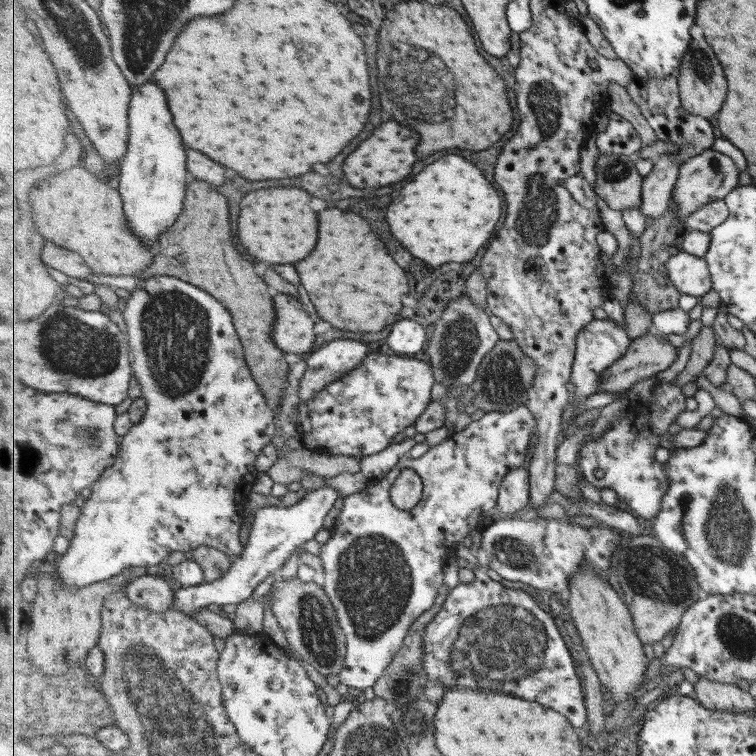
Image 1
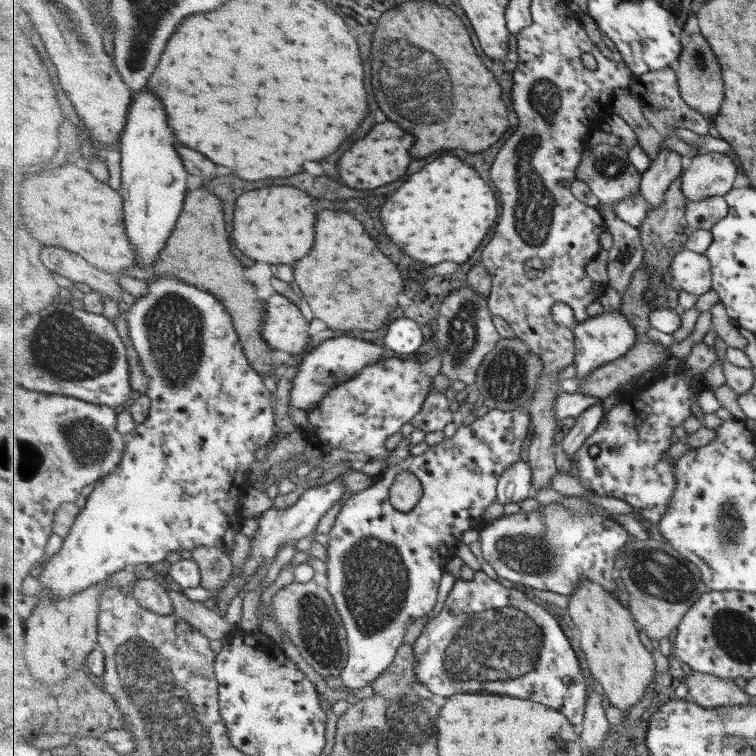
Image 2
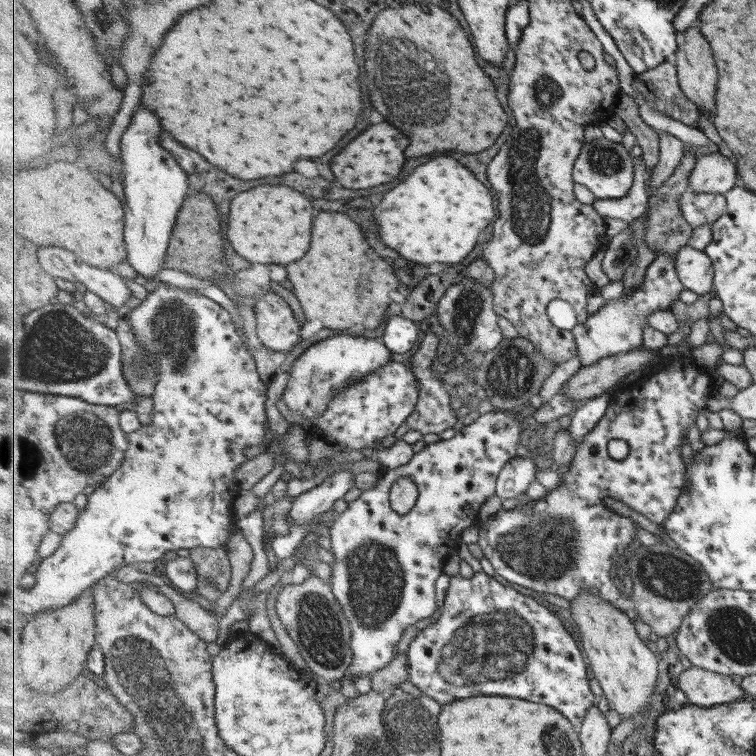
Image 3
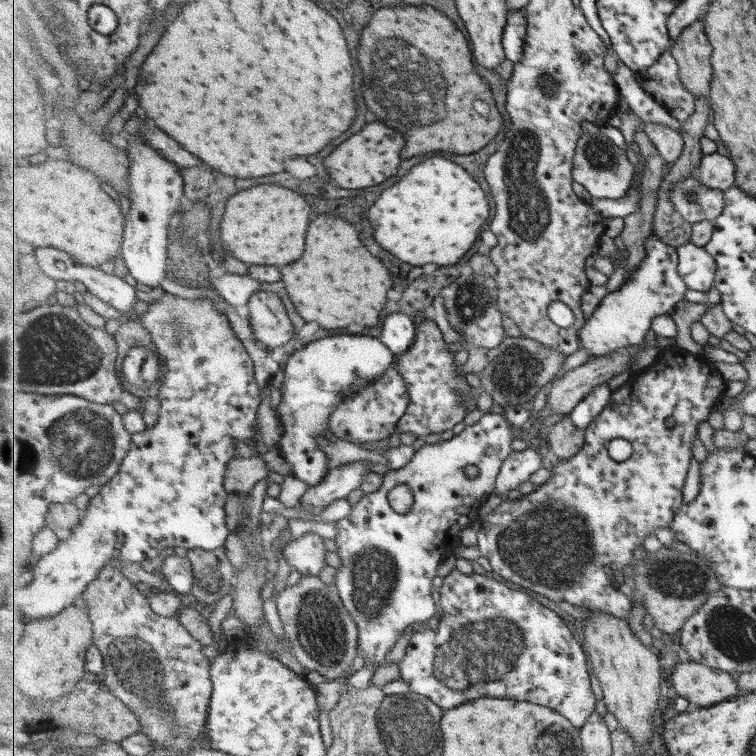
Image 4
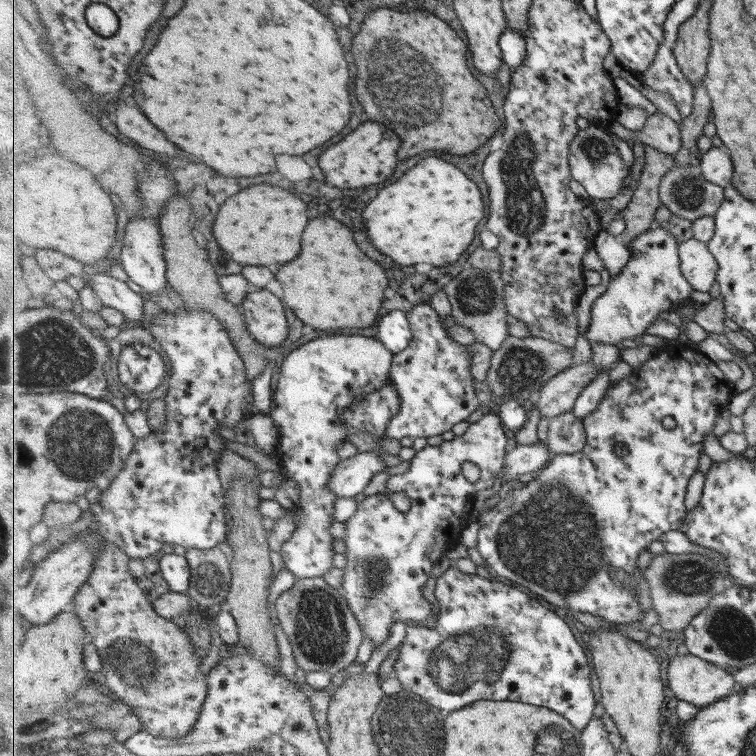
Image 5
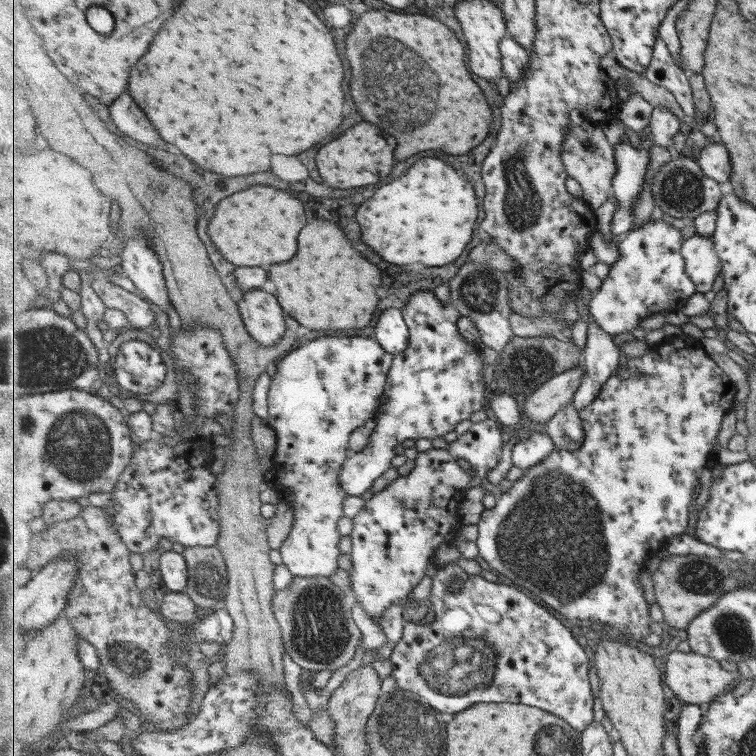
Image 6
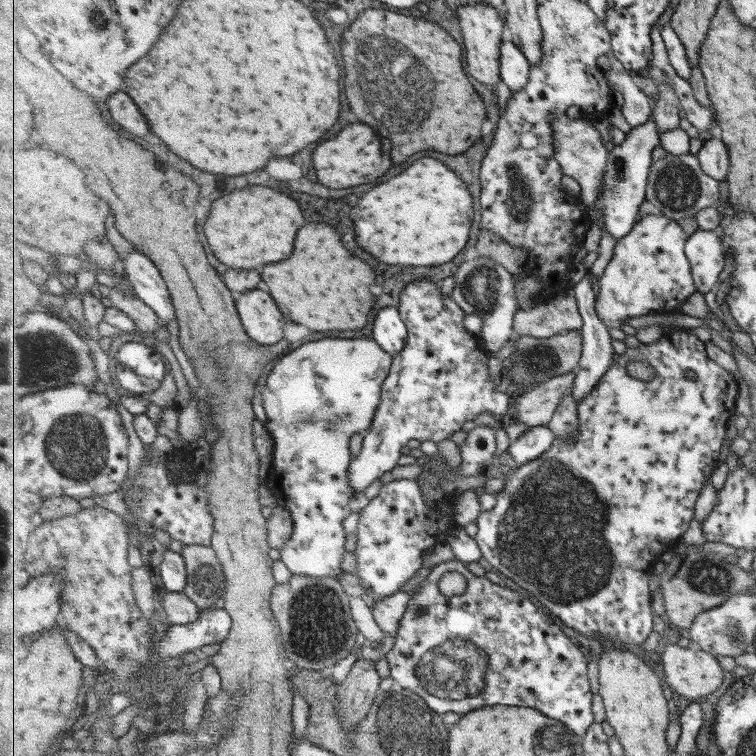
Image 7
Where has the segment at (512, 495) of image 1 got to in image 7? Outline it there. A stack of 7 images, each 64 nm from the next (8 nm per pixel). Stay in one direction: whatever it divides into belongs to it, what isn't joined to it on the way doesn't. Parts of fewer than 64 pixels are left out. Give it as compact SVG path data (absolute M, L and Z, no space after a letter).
M548 425L531 427L514 441L511 441L507 451L517 465L523 466L535 458L545 454L556 441L556 434Z

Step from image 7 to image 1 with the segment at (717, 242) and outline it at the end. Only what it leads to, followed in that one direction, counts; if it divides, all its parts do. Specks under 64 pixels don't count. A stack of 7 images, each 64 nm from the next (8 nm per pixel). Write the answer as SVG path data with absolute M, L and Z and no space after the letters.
M682 250L668 260L667 272L670 282L682 294L705 297L713 288L710 265L705 257L699 258Z

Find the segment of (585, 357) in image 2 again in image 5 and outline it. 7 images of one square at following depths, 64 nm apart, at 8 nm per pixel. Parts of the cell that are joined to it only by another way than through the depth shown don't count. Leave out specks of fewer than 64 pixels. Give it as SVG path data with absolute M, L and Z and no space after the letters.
M655 224L643 234L640 234L633 242L632 246L629 246L629 260L626 263L625 267L622 268L620 273L609 281L609 286L607 290L595 300L592 305L591 310L591 321L588 326L588 331L586 332L586 338L589 340L590 344L595 344L596 342L604 342L605 344L615 344L617 342L628 344L632 340L637 340L639 336L643 336L646 333L646 330L658 319L657 316L661 312L667 312L671 310L676 310L679 306L686 304L690 300L691 292L693 292L693 287L688 278L683 274L681 270L681 259L680 259L680 244L677 238L675 238L667 228Z

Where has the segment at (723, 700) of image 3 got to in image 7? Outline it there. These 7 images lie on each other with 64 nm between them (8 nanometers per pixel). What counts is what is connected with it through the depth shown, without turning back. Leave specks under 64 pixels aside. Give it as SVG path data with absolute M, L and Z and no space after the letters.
M671 643L664 646L661 659L664 666L665 681L674 690L676 696L680 696L682 702L696 701L711 698L713 692L717 692L725 682L725 670L717 662L717 658L692 645L686 648Z

